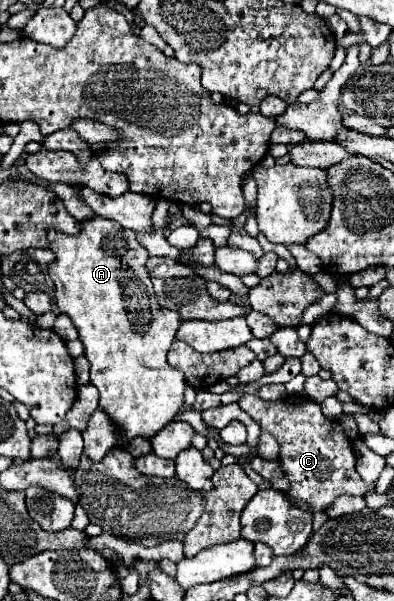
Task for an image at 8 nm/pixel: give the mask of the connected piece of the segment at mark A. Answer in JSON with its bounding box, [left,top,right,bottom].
[48,215,186,447]

